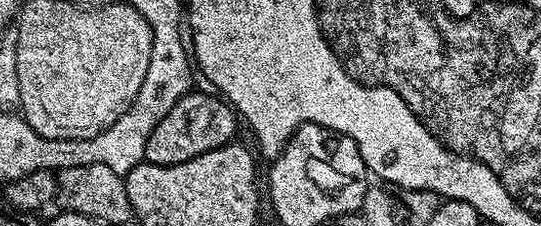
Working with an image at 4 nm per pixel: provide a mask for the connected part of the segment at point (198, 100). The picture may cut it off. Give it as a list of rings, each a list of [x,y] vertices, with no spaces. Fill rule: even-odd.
[[[189,92],[181,96],[181,100],[177,100],[177,104],[169,108],[169,112],[165,112],[165,120],[161,120],[157,128],[153,128],[143,153],[146,161],[158,166],[181,164],[185,160],[193,160],[193,156],[201,156],[201,152],[221,148],[236,137],[237,115],[231,103],[214,93],[195,93]]]

